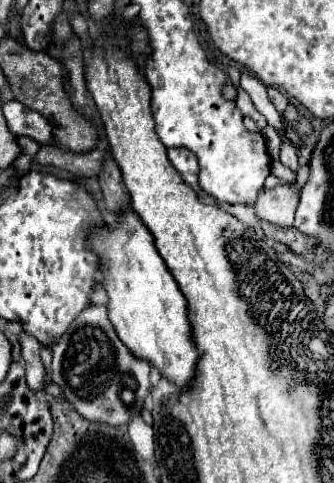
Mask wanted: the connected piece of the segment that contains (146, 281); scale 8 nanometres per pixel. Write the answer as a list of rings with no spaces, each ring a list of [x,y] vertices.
[[[130,208],[126,220],[92,230],[88,234],[88,248],[100,258],[100,268],[104,268],[102,284],[108,294],[108,318],[120,340],[134,356],[152,362],[162,376],[186,388],[192,382],[198,360],[188,324],[186,298],[158,254],[150,230]]]

